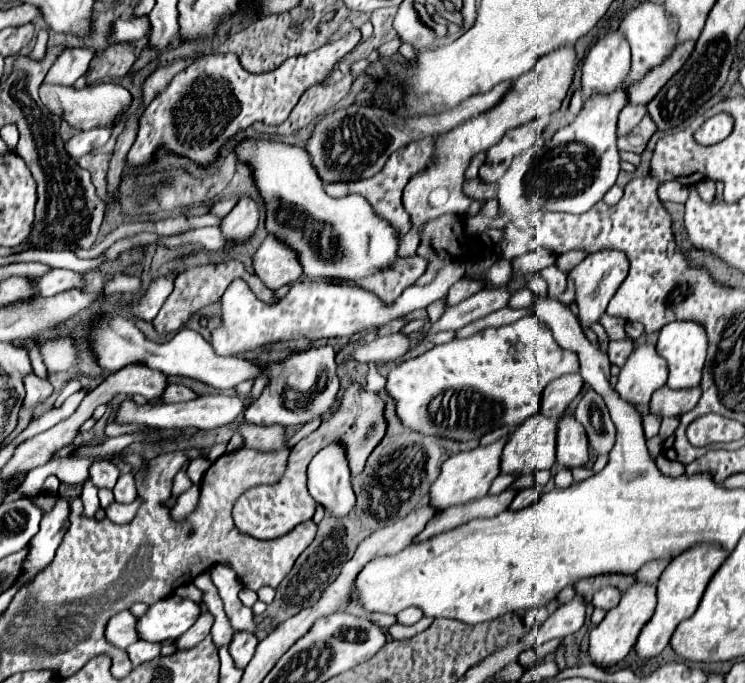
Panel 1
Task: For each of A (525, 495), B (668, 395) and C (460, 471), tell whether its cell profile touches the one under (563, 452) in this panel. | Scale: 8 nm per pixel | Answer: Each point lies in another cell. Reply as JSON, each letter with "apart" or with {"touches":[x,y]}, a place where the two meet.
{"A":"apart","B":"apart","C":"apart"}

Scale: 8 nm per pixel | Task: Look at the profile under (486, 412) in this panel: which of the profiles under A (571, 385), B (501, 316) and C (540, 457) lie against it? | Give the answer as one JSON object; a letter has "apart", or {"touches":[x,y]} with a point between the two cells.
{"A":{"touches":[549,383]},"B":{"touches":[494,326]},"C":{"touches":[524,420]}}

